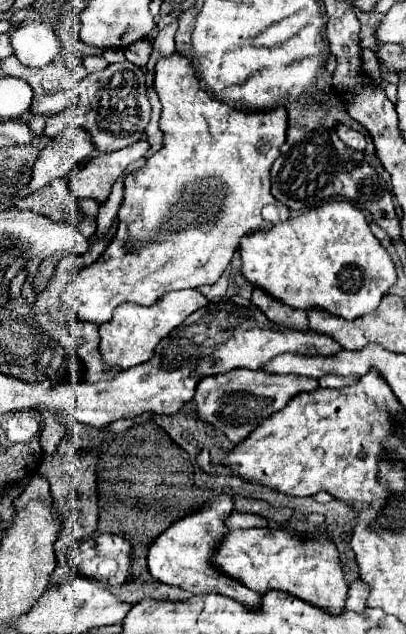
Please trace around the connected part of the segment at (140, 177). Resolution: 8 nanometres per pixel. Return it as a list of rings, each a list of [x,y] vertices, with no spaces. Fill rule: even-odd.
[[[175,52],[173,56],[169,56],[169,58],[161,58],[161,60],[155,64],[155,92],[159,94],[159,100],[161,100],[161,106],[163,106],[163,108],[161,108],[161,122],[159,122],[159,126],[161,126],[161,130],[163,130],[163,136],[165,136],[163,148],[161,148],[157,154],[153,154],[141,170],[129,172],[129,174],[125,176],[125,182],[123,182],[123,184],[125,184],[125,202],[123,202],[121,210],[119,210],[119,226],[117,226],[117,232],[115,232],[115,236],[113,236],[109,248],[101,254],[101,258],[99,258],[97,262],[85,266],[85,268],[81,268],[81,270],[77,270],[77,272],[73,274],[73,278],[69,280],[65,292],[61,294],[61,304],[63,304],[65,308],[75,310],[79,322],[93,322],[93,324],[101,326],[103,322],[111,320],[111,312],[113,312],[119,304],[123,304],[123,302],[135,302],[135,304],[139,304],[139,306],[151,306],[151,304],[153,304],[157,298],[161,298],[165,292],[171,292],[171,290],[185,290],[185,288],[199,288],[199,286],[203,286],[203,284],[213,284],[213,282],[217,282],[217,280],[221,278],[221,274],[223,274],[225,268],[229,266],[233,254],[235,254],[237,248],[239,248],[241,238],[243,238],[247,232],[251,232],[251,230],[263,230],[263,228],[265,228],[265,220],[263,220],[263,216],[261,216],[261,208],[263,208],[265,204],[275,204],[275,206],[281,210],[281,222],[285,222],[285,220],[289,218],[289,208],[283,206],[281,202],[277,202],[275,198],[271,198],[271,182],[269,182],[269,170],[271,170],[273,162],[277,160],[279,148],[285,144],[285,138],[287,138],[287,110],[285,110],[285,108],[275,108],[275,110],[263,112],[263,114],[261,114],[261,112],[259,112],[259,114],[247,114],[247,112],[239,112],[239,110],[235,110],[235,108],[229,108],[229,106],[223,104],[223,102],[215,102],[215,98],[203,94],[203,90],[199,88],[197,78],[195,78],[193,66],[189,64],[189,60],[187,60],[185,56],[181,56],[181,54],[177,54],[177,52]],[[213,180],[215,180],[215,182],[221,182],[221,192],[219,192],[219,202],[217,202],[217,204],[215,204],[215,200],[207,200],[207,198],[211,198],[213,194],[203,192],[203,186],[207,188]],[[173,216],[197,216],[197,218],[195,218],[195,222],[191,222],[191,224],[187,224],[187,226],[183,226],[183,228],[171,228],[171,218],[173,218]]]

